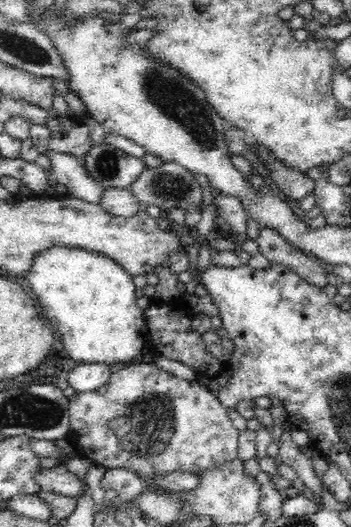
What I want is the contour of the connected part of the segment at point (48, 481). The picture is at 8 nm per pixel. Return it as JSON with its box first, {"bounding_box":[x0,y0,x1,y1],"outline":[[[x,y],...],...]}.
{"bounding_box":[34,464,89,499],"outline":[[[58,464],[50,469],[38,468],[38,472],[34,474],[34,479],[42,491],[74,497],[75,499],[89,488],[86,481],[72,473],[66,464]]]}

